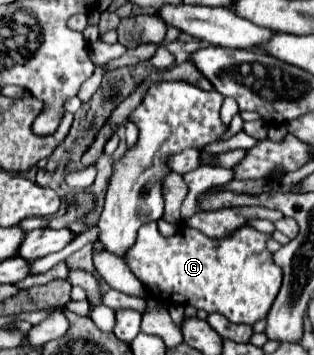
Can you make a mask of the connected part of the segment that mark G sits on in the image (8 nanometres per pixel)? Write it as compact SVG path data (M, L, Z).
M148 222L140 228L136 246L128 252L126 264L146 290L162 302L190 304L208 314L220 312L236 324L252 326L266 318L282 282L282 270L266 250L266 240L268 234L252 226L242 226L224 240L212 240L184 224L180 224L172 238L164 238L156 222Z

